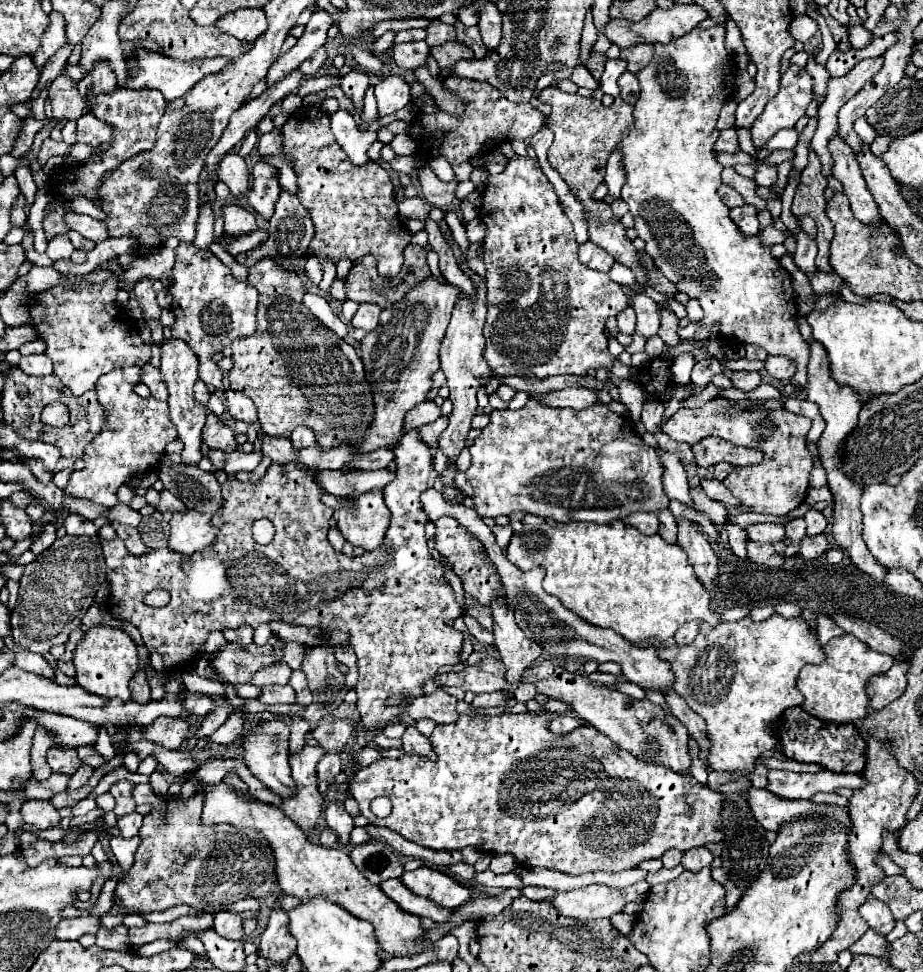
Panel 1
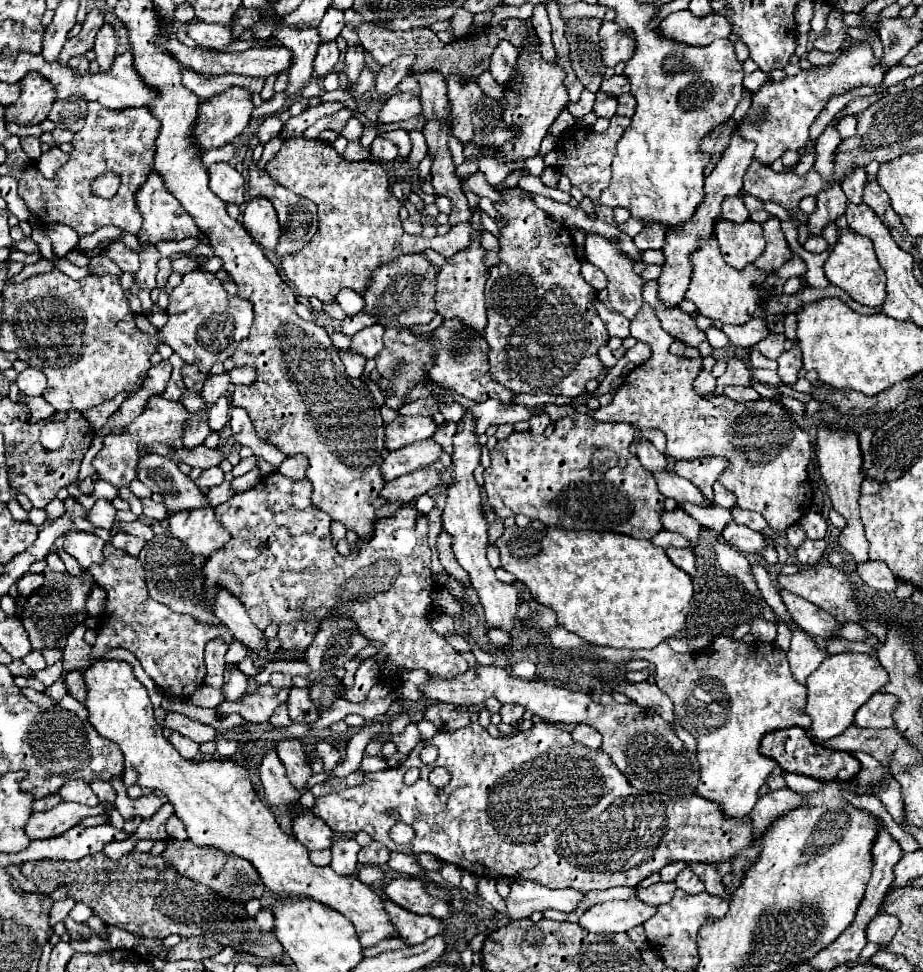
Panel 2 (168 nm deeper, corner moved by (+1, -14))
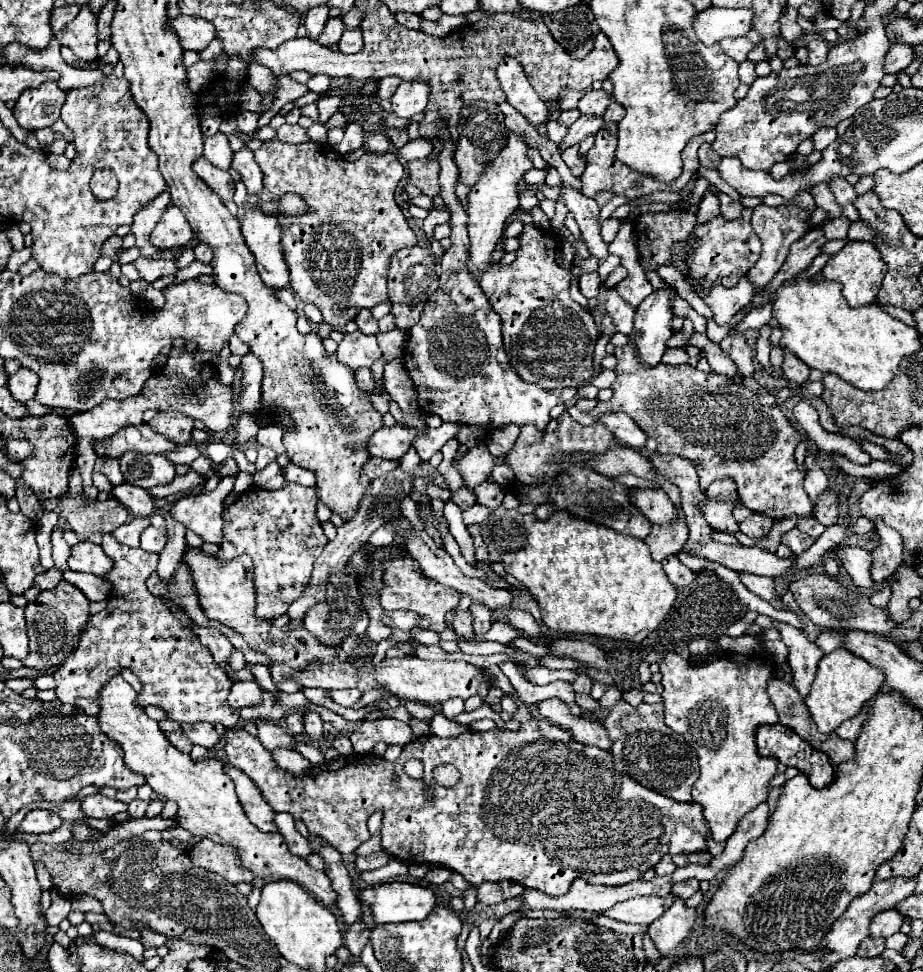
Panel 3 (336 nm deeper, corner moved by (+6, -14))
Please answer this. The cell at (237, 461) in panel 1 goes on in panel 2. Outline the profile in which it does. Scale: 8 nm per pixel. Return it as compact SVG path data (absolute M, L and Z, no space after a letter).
M217 466L217 468L209 468L205 472L201 472L201 476L195 480L201 488L211 488L211 486L217 486L225 480L225 472Z

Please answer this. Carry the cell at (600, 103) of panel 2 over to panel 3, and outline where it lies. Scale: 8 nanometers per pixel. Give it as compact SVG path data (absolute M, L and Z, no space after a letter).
M580 116L572 126L568 126L566 138L558 144L560 154L562 154L566 148L570 148L570 146L580 144L584 138L594 136L602 126L604 126L602 116Z

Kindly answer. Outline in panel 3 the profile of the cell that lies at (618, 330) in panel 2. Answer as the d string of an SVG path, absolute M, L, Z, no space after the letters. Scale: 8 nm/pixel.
M616 290L606 292L606 312L614 318L618 332L622 332L622 334L632 332L632 322L634 322L636 310Z

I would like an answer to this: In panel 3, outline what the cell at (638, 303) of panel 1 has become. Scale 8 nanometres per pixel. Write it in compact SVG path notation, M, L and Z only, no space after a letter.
M562 186L560 194L562 194L566 208L574 214L574 218L580 226L580 232L582 232L582 240L588 244L592 256L594 258L608 256L608 246L600 240L600 222L598 222L600 206L598 206L598 202L594 198L580 194L572 186Z

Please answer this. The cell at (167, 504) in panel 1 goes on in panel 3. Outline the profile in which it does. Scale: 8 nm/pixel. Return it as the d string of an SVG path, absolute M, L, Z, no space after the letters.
M118 484L112 488L112 496L120 500L134 516L148 516L154 510L154 502L144 488L136 488L134 484Z

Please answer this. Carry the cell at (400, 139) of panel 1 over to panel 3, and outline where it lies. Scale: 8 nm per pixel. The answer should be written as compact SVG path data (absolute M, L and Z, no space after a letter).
M414 138L406 146L402 146L398 152L408 162L410 160L424 160L434 152L434 144L430 140L424 140L424 138Z

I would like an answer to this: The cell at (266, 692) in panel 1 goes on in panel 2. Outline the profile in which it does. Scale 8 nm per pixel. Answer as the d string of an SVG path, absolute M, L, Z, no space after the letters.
M263 684L261 688L257 688L257 692L245 694L239 702L221 702L215 708L215 712L221 718L227 718L229 714L237 712L247 722L249 720L269 722L277 706L287 704L287 696L289 696L289 688L273 688L271 684Z

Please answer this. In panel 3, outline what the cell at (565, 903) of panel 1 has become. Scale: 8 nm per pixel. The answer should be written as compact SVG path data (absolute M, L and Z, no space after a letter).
M668 894L666 898L632 898L628 902L620 902L608 912L608 918L630 922L630 924L652 924L658 920L670 906L674 904L674 896Z

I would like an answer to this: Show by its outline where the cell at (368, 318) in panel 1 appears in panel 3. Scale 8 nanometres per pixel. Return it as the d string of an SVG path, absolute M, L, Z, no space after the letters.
M356 330L354 334L344 332L344 340L336 350L336 358L352 370L370 368L380 356L382 352L378 348L376 336L366 336L360 330Z

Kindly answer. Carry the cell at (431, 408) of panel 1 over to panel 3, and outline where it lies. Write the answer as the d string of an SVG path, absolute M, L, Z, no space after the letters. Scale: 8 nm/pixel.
M400 424L392 428L384 426L368 440L366 448L372 456L386 458L386 460L400 460L402 454L410 448L412 436L416 436L414 428L406 428Z

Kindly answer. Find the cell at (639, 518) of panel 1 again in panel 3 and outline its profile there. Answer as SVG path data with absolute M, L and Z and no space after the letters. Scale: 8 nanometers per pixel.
M708 542L696 550L696 556L724 564L726 568L736 572L750 572L770 578L786 574L792 566L790 558L778 558L774 552L768 552L760 546L746 548L740 544L726 546L720 542Z

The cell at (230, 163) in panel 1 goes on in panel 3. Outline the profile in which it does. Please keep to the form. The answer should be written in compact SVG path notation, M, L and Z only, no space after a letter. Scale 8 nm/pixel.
M200 156L196 162L194 162L194 172L226 202L226 200L232 200L232 194L234 194L234 180L228 172L212 166L204 156Z

